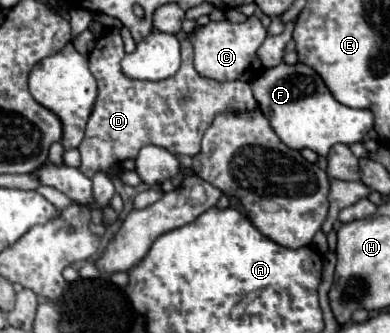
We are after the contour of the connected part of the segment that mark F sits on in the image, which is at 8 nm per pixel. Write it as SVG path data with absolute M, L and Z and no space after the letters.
M280 63L262 71L262 75L252 81L252 93L260 105L262 115L270 121L270 127L280 137L280 141L296 151L312 149L320 157L328 157L332 145L336 143L362 143L374 125L372 111L350 109L338 103L324 85L322 77L304 63Z

